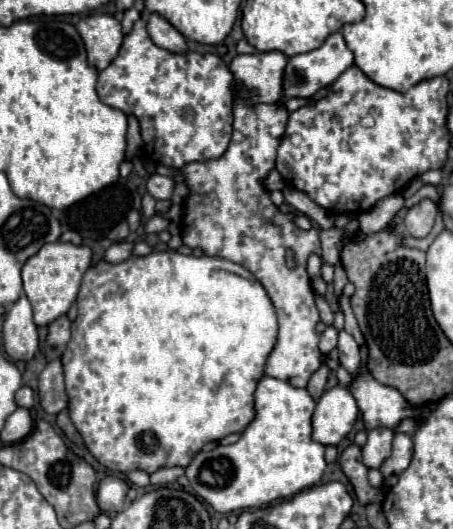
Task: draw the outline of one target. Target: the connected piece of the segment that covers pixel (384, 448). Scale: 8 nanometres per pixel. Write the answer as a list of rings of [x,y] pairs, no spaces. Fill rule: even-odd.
[[[378,427],[368,431],[368,441],[362,447],[362,461],[366,463],[366,467],[380,467],[392,451],[392,439],[394,439],[394,431],[386,429],[386,427]]]

